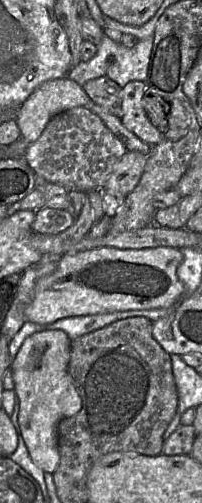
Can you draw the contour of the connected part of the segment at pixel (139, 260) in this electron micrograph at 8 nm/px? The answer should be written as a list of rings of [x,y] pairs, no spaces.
[[[164,246],[144,249],[103,247],[66,254],[61,257],[52,274],[38,280],[34,297],[24,311],[24,322],[42,325],[73,316],[170,307],[184,294],[184,285],[177,276],[177,269],[182,261],[183,254],[180,249]]]

